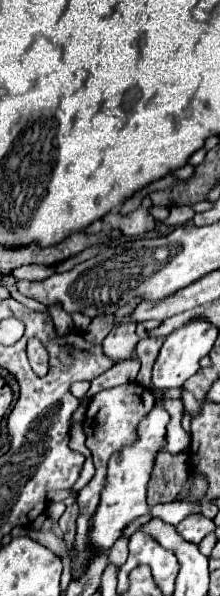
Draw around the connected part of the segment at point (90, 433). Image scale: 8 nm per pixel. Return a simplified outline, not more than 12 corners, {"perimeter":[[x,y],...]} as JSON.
{"perimeter":[[141,384],[93,396],[83,428],[97,468],[79,492],[75,546],[83,550],[107,462],[131,446],[155,406]]}

